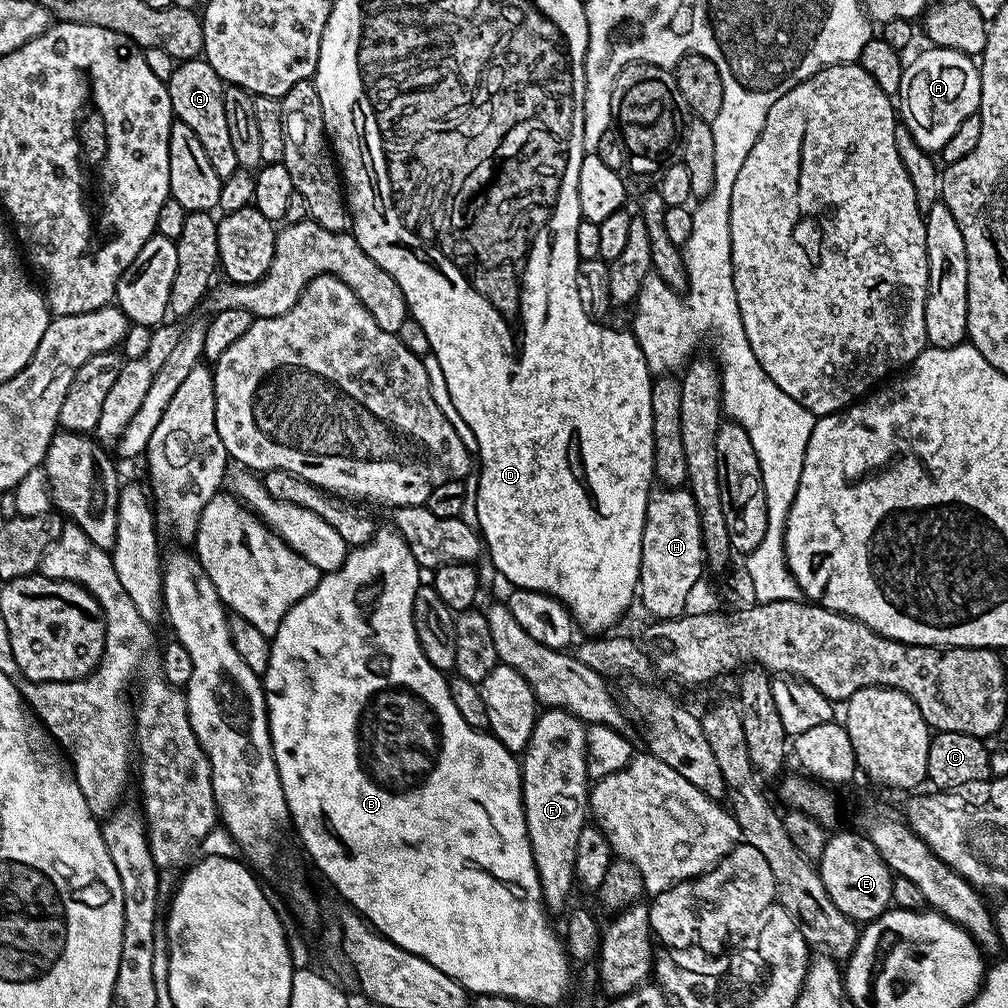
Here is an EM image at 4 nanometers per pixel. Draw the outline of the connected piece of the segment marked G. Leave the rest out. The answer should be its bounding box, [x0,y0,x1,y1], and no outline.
[166,58,240,181]

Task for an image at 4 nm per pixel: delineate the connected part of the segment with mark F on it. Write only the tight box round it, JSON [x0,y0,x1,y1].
[520,708,590,914]

